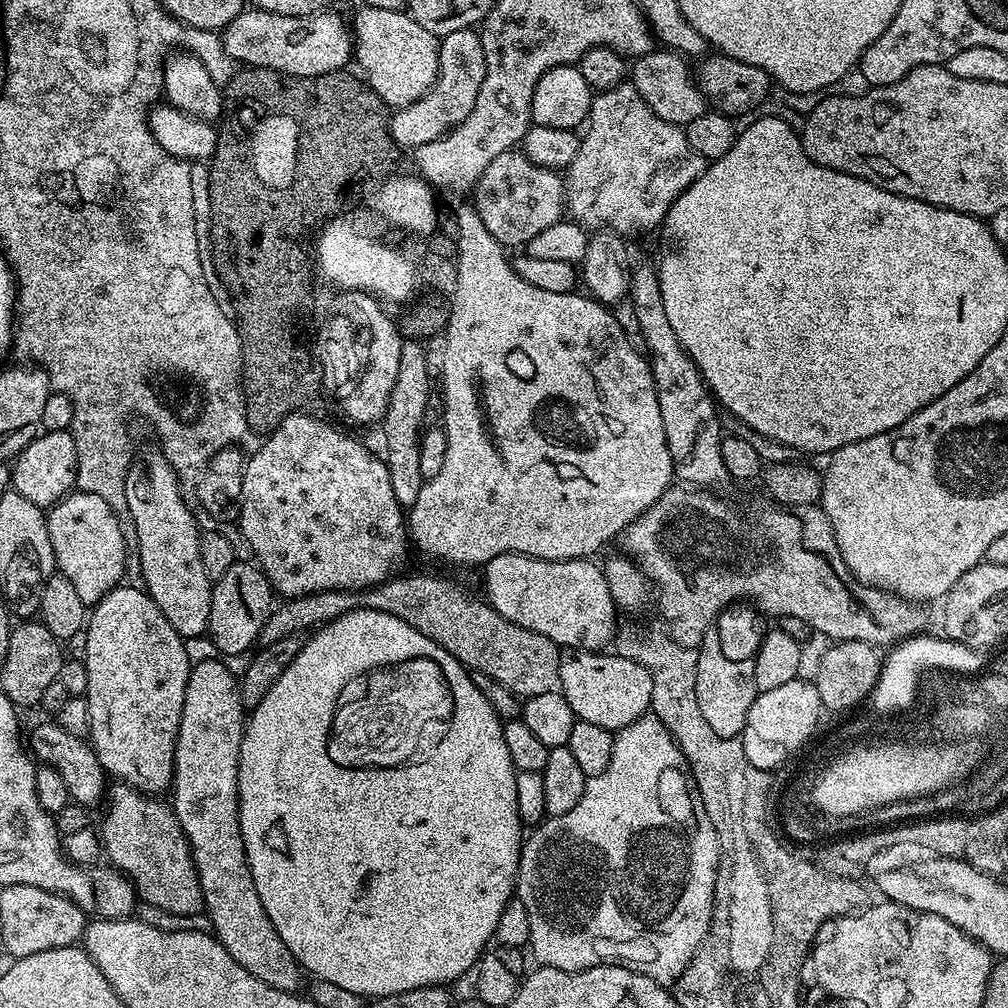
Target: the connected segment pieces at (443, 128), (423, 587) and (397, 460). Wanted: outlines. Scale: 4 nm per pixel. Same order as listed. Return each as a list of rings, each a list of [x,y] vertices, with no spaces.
[[[475,27],[454,30],[439,37],[438,74],[434,86],[418,102],[395,109],[390,116],[392,141],[401,149],[414,150],[426,142],[434,142],[457,128],[474,110],[482,78],[486,78],[486,54],[482,54],[480,33]]]
[[[428,574],[394,576],[373,588],[357,591],[314,592],[279,603],[259,631],[257,645],[264,647],[281,638],[311,631],[352,609],[376,609],[402,618],[449,650],[460,664],[471,671],[489,674],[521,698],[555,691],[560,676],[560,646],[545,635],[510,622],[487,601],[480,600],[452,582]]]
[[[420,342],[402,343],[398,378],[382,421],[384,444],[388,447],[386,463],[390,474],[390,486],[394,486],[394,498],[398,498],[401,508],[405,510],[414,506],[418,490],[422,490],[426,479],[422,474],[422,466],[418,466],[418,450],[423,429],[423,414],[426,411],[427,400],[434,393],[434,387],[432,376],[428,373],[428,356],[424,353],[423,346],[425,345]]]

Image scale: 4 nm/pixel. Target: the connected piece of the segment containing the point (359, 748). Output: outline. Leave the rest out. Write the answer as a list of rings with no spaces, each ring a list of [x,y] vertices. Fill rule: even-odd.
[[[419,656],[401,664],[369,671],[363,677],[363,684],[364,689],[357,696],[349,695],[337,707],[336,717],[332,720],[332,732],[328,735],[328,754],[342,767],[394,768],[411,761],[417,755],[416,747],[420,744],[424,727],[439,716],[447,717],[452,710],[452,695],[448,693],[446,678],[430,658]]]

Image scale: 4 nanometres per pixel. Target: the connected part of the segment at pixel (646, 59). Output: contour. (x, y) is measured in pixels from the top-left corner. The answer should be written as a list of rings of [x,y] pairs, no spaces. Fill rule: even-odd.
[[[653,50],[644,56],[635,57],[630,68],[630,82],[642,94],[642,102],[671,124],[687,126],[706,111],[704,91],[701,90],[697,77],[688,69],[689,61],[679,52],[671,50]]]

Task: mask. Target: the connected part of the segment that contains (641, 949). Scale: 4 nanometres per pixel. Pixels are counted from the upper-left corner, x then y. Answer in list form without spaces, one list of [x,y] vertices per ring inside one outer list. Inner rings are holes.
[[[656,715],[639,716],[637,720],[630,722],[630,726],[619,729],[615,737],[614,754],[610,754],[610,766],[606,766],[602,774],[588,777],[586,790],[582,790],[578,806],[566,810],[566,814],[548,816],[531,829],[532,837],[529,840],[527,837],[523,841],[514,892],[522,902],[522,906],[526,906],[526,914],[530,914],[528,944],[530,949],[532,948],[532,956],[536,959],[537,965],[567,972],[581,972],[587,968],[601,968],[603,964],[618,964],[621,968],[641,972],[654,982],[672,986],[682,974],[682,970],[690,966],[692,956],[698,950],[702,938],[706,938],[708,928],[712,925],[712,903],[716,897],[716,875],[720,865],[718,834],[702,806],[700,791],[694,782],[684,751],[676,745],[670,730]]]

